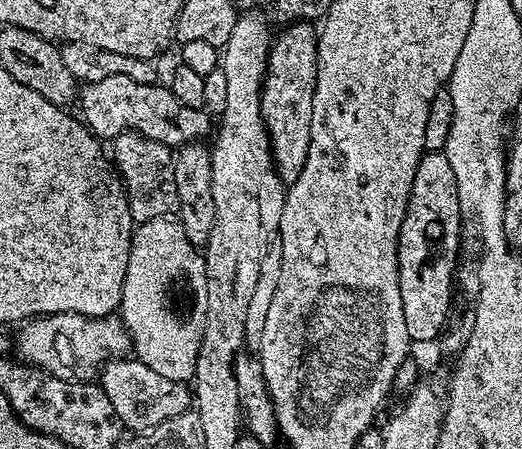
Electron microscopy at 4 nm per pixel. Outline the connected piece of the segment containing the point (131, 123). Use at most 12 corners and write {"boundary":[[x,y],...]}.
{"boundary":[[103,76],[76,91],[98,140],[136,132],[164,146],[196,143],[203,109],[168,85]]}

